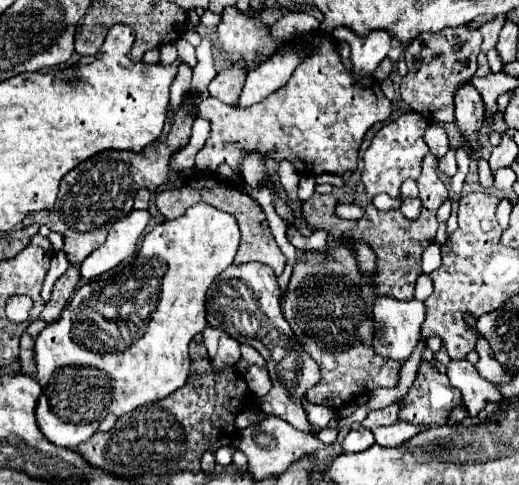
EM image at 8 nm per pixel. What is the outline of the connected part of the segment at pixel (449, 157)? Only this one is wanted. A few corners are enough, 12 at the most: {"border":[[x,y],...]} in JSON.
{"border":[[451,149],[439,159],[439,171],[447,177],[457,173],[455,153]]}

